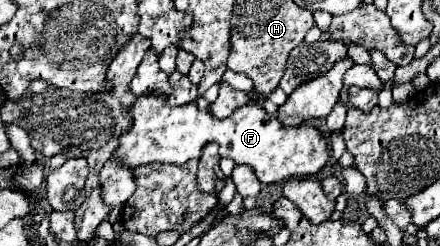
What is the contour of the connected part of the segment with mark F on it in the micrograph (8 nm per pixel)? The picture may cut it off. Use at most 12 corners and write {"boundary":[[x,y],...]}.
{"boundary":[[141,94],[113,160],[183,164],[207,142],[263,184],[317,174],[317,128],[255,104],[217,120]]}

